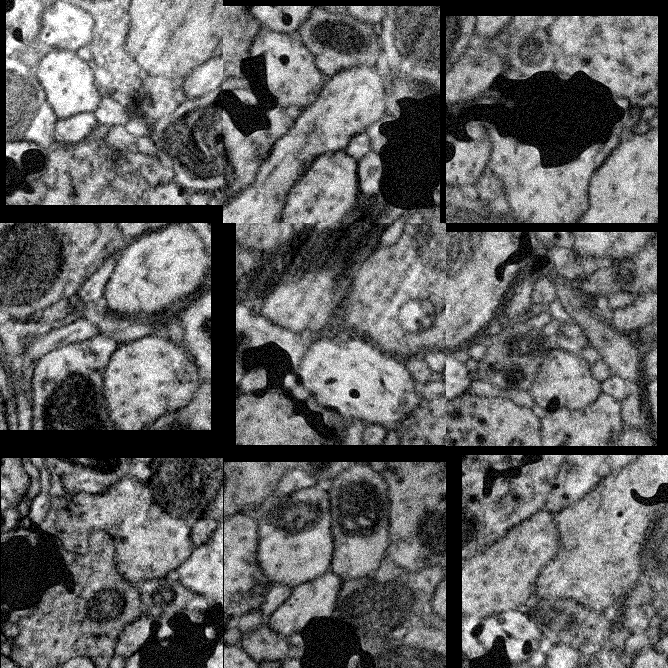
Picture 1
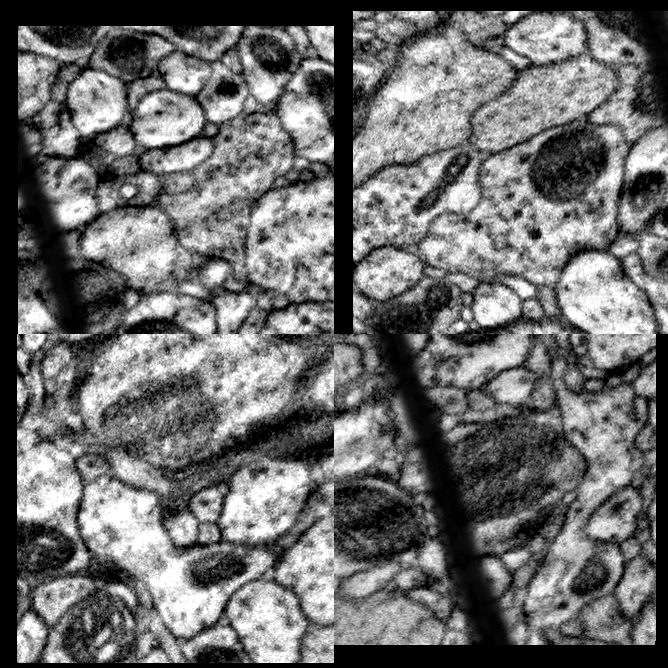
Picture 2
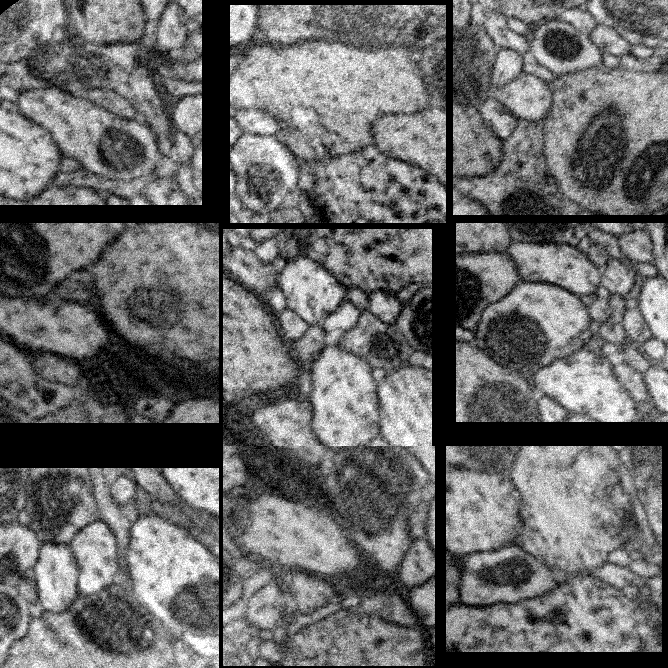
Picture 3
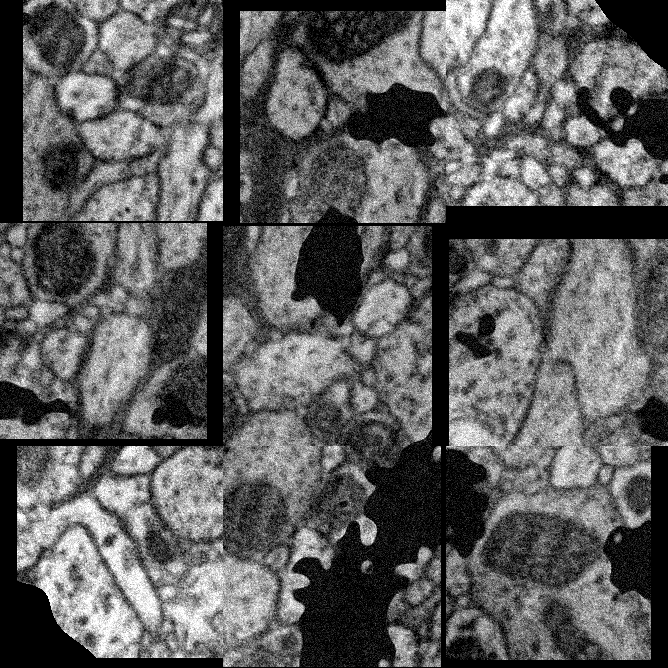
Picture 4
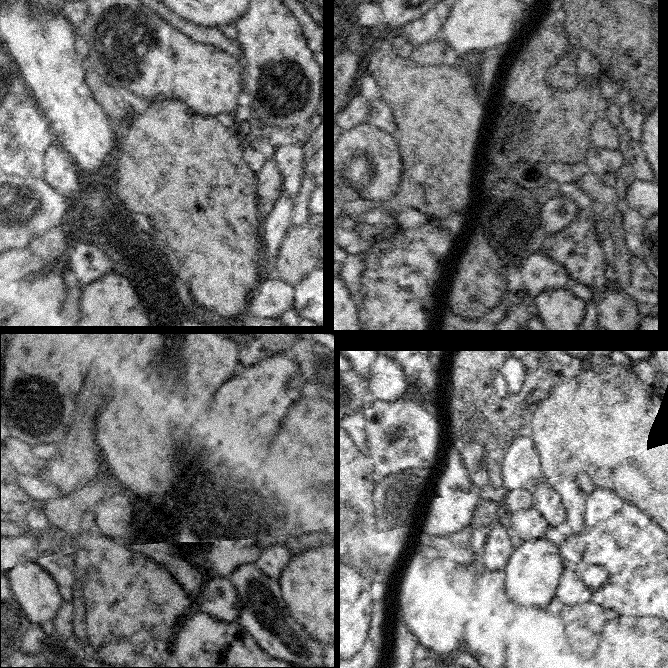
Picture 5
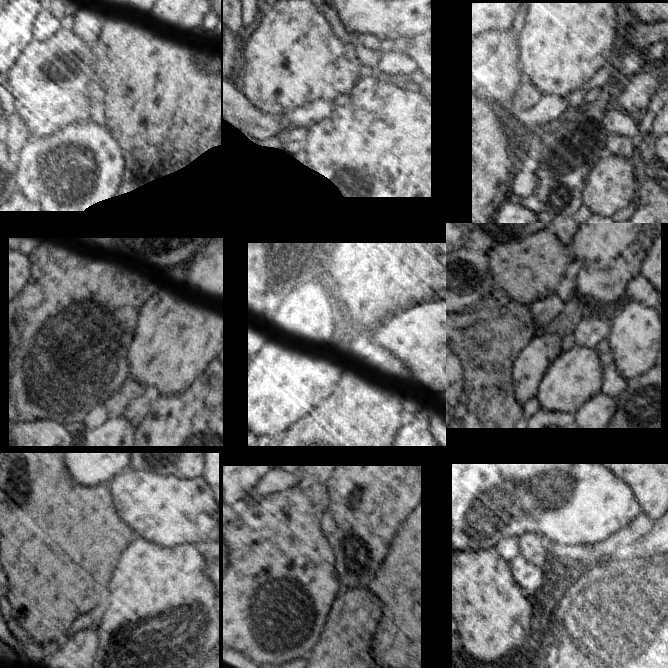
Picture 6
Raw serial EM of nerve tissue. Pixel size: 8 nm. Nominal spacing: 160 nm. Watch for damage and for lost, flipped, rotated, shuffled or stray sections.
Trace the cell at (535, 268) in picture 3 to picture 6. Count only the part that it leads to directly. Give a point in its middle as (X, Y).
(10, 30)

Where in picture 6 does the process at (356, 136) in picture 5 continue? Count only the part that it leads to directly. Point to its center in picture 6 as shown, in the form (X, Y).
(609, 188)

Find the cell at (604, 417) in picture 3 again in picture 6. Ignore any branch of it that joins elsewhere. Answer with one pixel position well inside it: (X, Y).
(614, 234)

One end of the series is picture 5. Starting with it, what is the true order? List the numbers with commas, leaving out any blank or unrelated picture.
5, 3, 4, 1, 2, 6

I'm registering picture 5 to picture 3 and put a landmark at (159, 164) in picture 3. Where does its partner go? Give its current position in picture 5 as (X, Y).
(303, 116)

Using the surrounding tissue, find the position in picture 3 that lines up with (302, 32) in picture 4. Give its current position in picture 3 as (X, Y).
(15, 317)

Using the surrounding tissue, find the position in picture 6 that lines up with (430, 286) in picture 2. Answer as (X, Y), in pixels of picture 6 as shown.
(571, 201)

